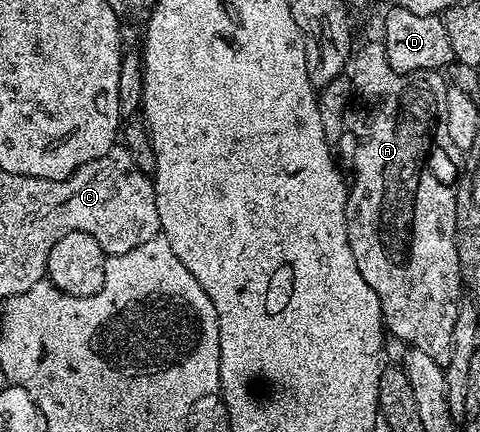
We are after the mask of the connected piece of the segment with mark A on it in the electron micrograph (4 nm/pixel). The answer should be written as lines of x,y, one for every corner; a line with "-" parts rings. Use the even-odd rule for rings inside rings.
381,42
364,45
362,53
360,53
359,56
357,53
357,55
353,57
352,79
354,81
354,95
352,97
352,111
348,116
348,132
351,137
354,135
355,138
358,139
358,145
354,148
354,180
352,176
352,183
349,185
348,195
346,197
346,229
348,230
348,246
352,246
352,258
356,258
356,267
360,270
360,274
364,274
364,282
368,282
368,286
372,286
372,290
376,290
376,298
380,298
380,310
382,311
382,323
385,331
389,334
395,335
398,339
402,339
409,347
424,350
424,354
428,354
432,357
432,362
445,366
452,358
452,330
456,326
458,306
464,296
462,271
460,270
460,262
458,261
458,205
460,203
460,195
458,196
457,188
458,175
460,175
461,172
463,175
464,172
464,154
459,148
452,146
452,137
448,134
448,106
446,105
446,89
448,84
444,79
443,73
438,70
433,72
397,72
396,70
392,70
392,66
386,57
386,45

